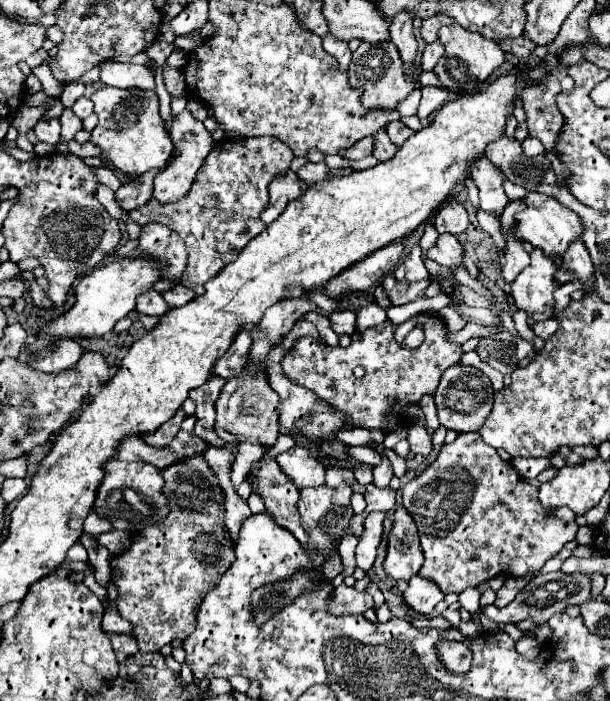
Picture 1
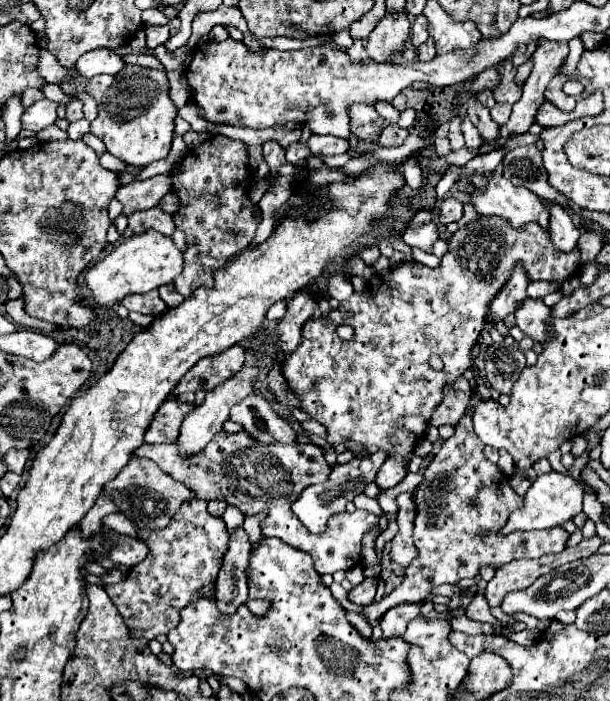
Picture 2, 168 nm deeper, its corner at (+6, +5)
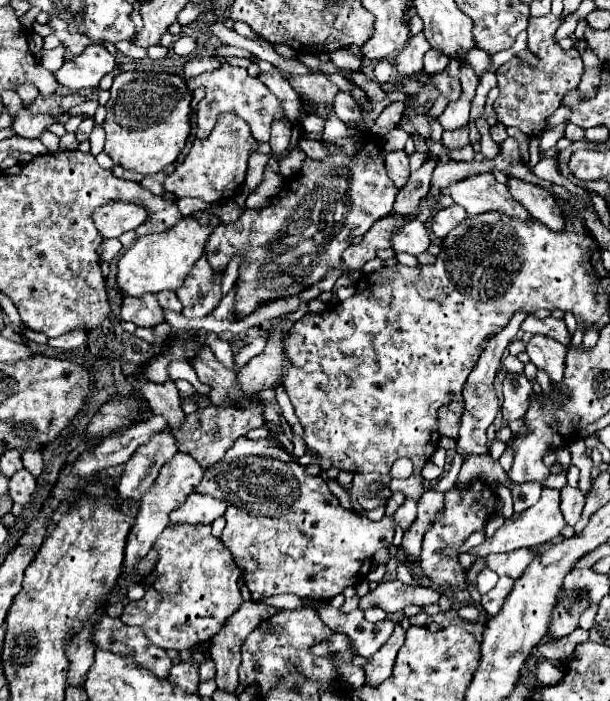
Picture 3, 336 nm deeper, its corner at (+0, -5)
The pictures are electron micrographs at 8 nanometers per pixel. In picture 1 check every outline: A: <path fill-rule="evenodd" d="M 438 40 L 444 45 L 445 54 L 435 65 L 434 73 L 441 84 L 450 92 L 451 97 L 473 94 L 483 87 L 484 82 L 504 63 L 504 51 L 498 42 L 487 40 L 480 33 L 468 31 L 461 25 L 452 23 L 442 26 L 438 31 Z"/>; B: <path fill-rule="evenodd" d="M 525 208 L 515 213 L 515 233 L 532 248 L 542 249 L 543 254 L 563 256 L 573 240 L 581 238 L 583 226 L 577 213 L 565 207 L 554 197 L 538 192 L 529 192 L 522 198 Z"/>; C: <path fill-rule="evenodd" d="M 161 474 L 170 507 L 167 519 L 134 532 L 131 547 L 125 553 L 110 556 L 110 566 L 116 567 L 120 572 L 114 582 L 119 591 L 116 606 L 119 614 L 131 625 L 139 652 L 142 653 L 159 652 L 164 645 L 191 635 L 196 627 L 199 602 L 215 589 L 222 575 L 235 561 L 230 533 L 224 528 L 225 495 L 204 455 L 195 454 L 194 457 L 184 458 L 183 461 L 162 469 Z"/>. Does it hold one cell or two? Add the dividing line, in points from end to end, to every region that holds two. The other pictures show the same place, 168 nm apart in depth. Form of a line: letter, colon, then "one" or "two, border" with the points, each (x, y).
A: one
B: one
C: one

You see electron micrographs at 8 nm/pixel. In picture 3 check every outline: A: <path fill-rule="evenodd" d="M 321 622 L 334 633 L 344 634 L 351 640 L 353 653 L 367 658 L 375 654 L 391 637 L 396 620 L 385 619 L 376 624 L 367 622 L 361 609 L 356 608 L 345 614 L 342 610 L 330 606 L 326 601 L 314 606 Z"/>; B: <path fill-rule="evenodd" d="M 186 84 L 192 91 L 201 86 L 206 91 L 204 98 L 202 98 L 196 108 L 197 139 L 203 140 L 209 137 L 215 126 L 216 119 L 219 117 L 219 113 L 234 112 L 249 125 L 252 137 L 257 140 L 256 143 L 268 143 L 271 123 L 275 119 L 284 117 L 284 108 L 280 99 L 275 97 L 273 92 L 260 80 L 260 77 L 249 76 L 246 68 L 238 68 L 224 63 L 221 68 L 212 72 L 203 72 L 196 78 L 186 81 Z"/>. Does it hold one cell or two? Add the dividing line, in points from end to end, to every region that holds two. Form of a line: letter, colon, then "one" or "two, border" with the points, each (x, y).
A: one
B: one

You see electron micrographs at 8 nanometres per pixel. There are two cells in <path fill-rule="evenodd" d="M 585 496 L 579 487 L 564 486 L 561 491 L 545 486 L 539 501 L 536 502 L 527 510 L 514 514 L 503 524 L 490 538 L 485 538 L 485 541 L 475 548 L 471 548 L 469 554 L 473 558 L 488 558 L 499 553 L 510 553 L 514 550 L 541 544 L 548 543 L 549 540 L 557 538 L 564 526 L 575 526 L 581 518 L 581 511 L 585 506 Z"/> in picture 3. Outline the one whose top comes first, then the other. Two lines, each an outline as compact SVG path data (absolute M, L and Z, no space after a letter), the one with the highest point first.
M564 486L560 491L560 514L563 514L563 519L569 526L575 526L581 518L581 511L585 506L585 496L579 487Z
M545 486L542 488L542 492L539 501L536 502L527 510L514 514L508 520L505 520L503 524L490 538L485 538L485 541L475 548L471 548L469 554L472 554L473 558L488 558L492 555L499 553L510 553L514 550L527 548L534 546L535 544L541 544L542 542L548 543L549 540L557 538L562 528L566 526L566 522L563 519L563 514L560 514L560 491Z

